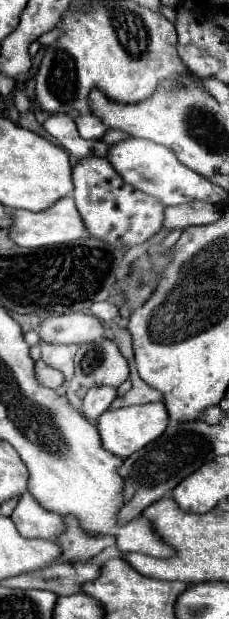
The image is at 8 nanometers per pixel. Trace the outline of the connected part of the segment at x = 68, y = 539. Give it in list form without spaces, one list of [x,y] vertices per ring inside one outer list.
[[[65,518],[65,526],[67,526],[67,530],[63,534],[59,534],[59,538],[55,540],[59,546],[63,546],[63,558],[61,558],[63,562],[93,560],[103,548],[115,544],[115,538],[111,538],[111,536],[91,538],[91,534],[83,534],[83,530],[79,530],[79,522],[75,522],[75,518]]]

